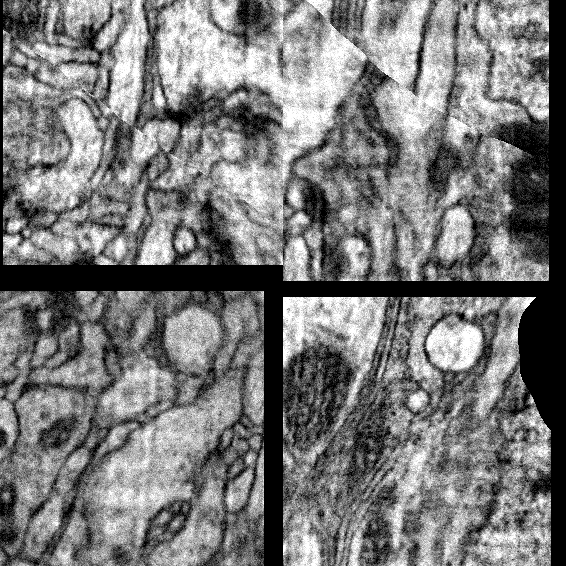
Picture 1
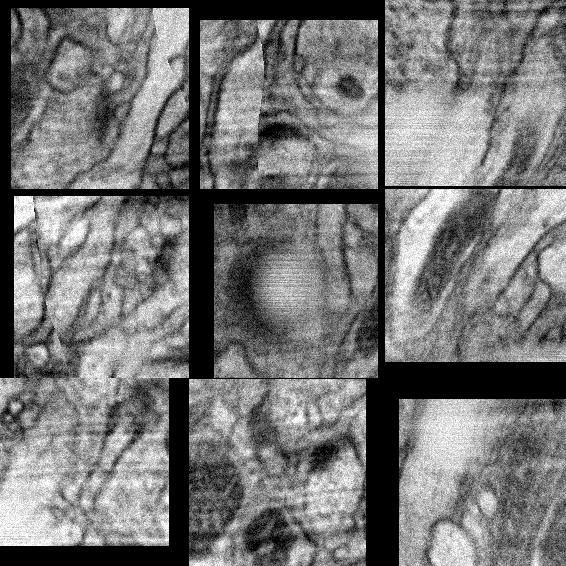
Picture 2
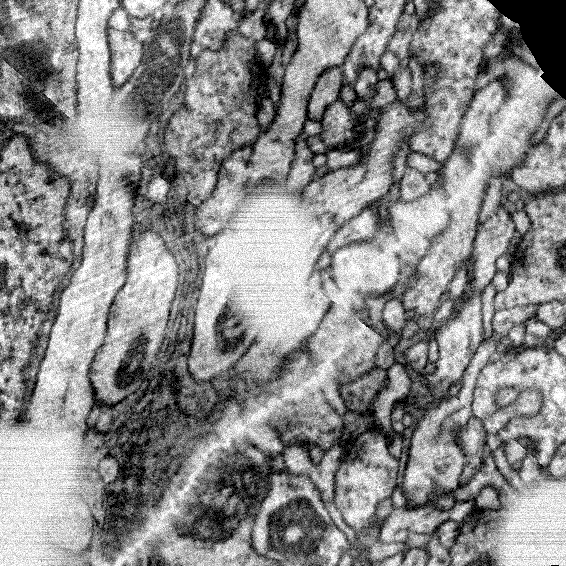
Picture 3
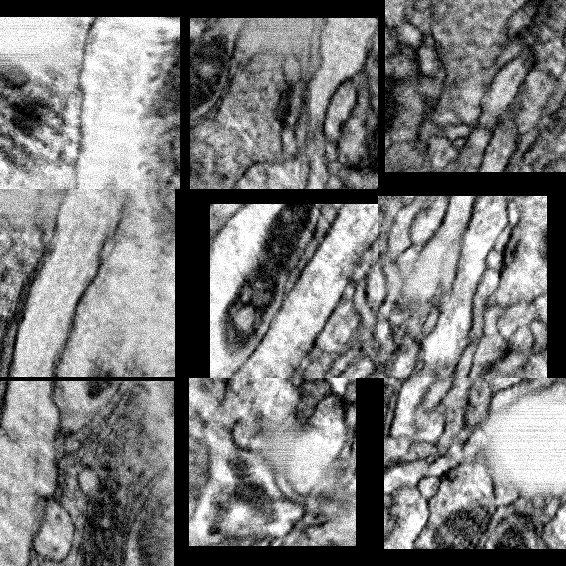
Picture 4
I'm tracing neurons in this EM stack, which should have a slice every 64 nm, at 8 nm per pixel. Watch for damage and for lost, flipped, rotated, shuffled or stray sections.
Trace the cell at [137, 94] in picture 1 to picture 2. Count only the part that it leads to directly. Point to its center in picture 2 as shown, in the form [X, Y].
[243, 100]

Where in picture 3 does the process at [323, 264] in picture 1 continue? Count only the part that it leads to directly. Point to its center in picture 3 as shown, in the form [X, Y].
[217, 19]

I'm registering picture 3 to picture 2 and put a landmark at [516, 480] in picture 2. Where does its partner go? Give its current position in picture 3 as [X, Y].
[136, 445]

